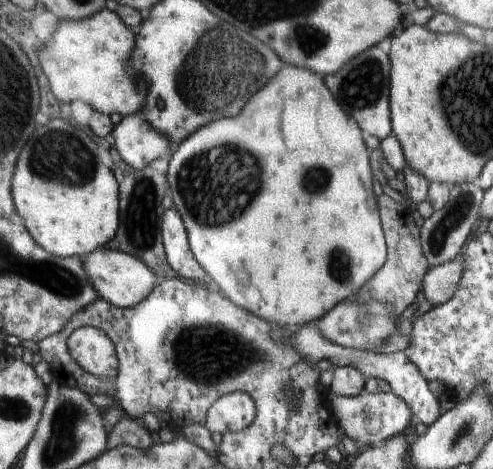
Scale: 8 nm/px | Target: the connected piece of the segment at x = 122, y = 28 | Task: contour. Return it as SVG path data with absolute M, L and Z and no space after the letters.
M104 8L82 21L58 21L51 43L44 43L38 54L40 68L50 82L54 96L66 106L74 101L86 101L105 115L130 116L142 110L147 100L147 82L136 80L128 70L132 48L136 46L136 34L120 21L119 15Z

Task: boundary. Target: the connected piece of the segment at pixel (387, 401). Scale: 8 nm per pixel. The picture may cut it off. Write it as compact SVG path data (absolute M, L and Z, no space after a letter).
M364 388L356 396L345 397L331 390L327 402L334 418L339 422L342 434L358 440L359 445L366 444L368 447L383 443L391 436L403 434L412 418L406 402L390 391L371 393Z

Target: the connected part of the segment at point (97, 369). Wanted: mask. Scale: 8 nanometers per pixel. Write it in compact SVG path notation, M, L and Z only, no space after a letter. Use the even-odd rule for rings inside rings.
M94 327L76 329L67 345L79 365L95 377L113 379L118 374L119 359L115 344L104 331Z

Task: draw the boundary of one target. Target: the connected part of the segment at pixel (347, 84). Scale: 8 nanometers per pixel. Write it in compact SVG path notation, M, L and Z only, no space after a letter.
M374 45L346 62L338 72L324 77L326 86L350 118L353 118L364 138L376 136L379 141L390 133L389 85L391 84L391 62L384 45Z

